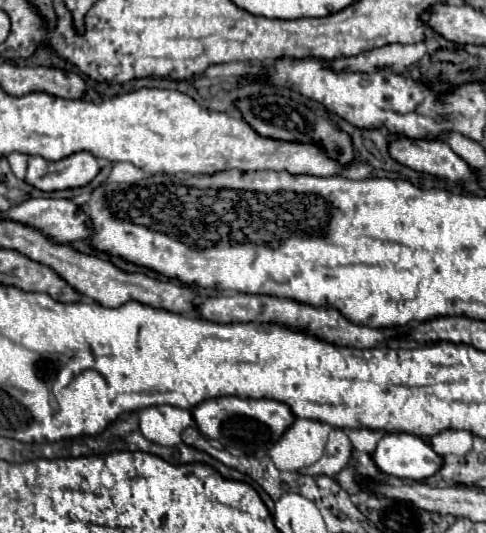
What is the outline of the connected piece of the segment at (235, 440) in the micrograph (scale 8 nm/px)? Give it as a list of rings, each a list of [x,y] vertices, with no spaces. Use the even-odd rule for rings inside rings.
[[[216,397],[198,403],[192,409],[192,417],[202,435],[220,441],[232,453],[246,453],[250,457],[262,457],[274,447],[274,441],[282,435],[282,429],[290,425],[294,413],[288,405],[274,399],[242,399],[242,397]]]

